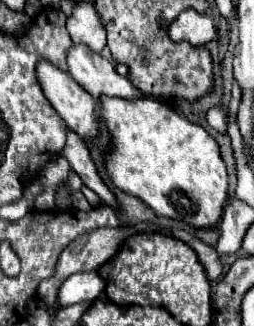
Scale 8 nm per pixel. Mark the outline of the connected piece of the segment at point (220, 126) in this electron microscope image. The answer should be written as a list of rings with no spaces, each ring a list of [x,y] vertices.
[[[222,107],[210,109],[210,111],[208,111],[208,123],[210,123],[216,131],[226,133],[226,109],[222,109]]]

